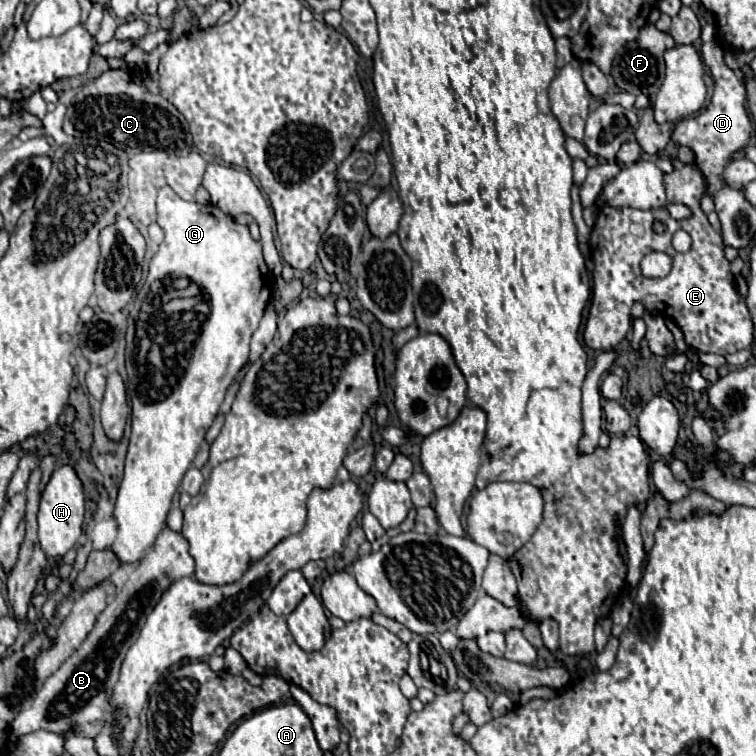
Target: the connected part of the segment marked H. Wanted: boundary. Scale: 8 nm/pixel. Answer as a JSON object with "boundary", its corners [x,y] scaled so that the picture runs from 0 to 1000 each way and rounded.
{"boundary":[[[79,615],[71,620],[61,647],[53,657],[53,676],[50,676],[50,710],[58,731],[63,737],[77,737],[90,731],[103,710],[108,708],[108,692],[114,679],[114,663],[111,663],[111,644],[103,634],[101,623],[93,615]]]}

